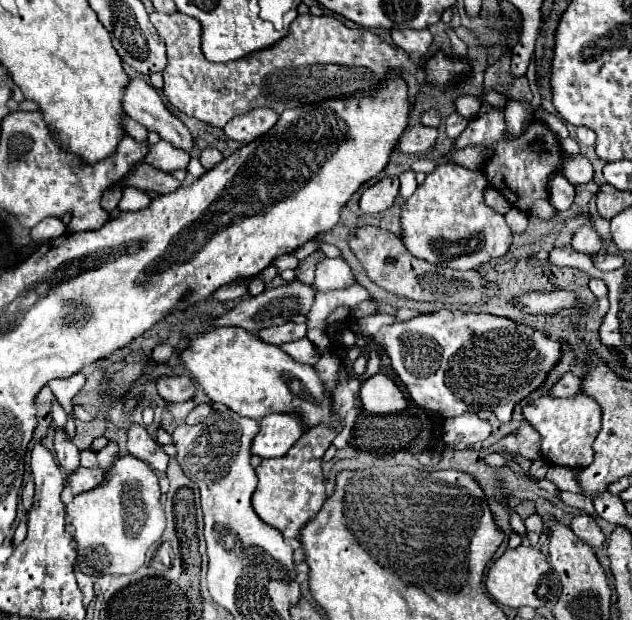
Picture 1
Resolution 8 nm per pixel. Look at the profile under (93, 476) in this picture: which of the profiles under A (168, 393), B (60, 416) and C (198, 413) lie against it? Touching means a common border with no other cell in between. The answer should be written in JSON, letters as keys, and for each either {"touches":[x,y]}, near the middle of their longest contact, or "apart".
{"A":"apart","B":"apart","C":"apart"}

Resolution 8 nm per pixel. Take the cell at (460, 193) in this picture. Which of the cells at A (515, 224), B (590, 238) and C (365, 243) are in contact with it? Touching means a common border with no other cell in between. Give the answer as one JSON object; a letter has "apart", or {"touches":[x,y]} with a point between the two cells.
{"A":{"touches":[507,225]},"B":"apart","C":{"touches":[433,262]}}

